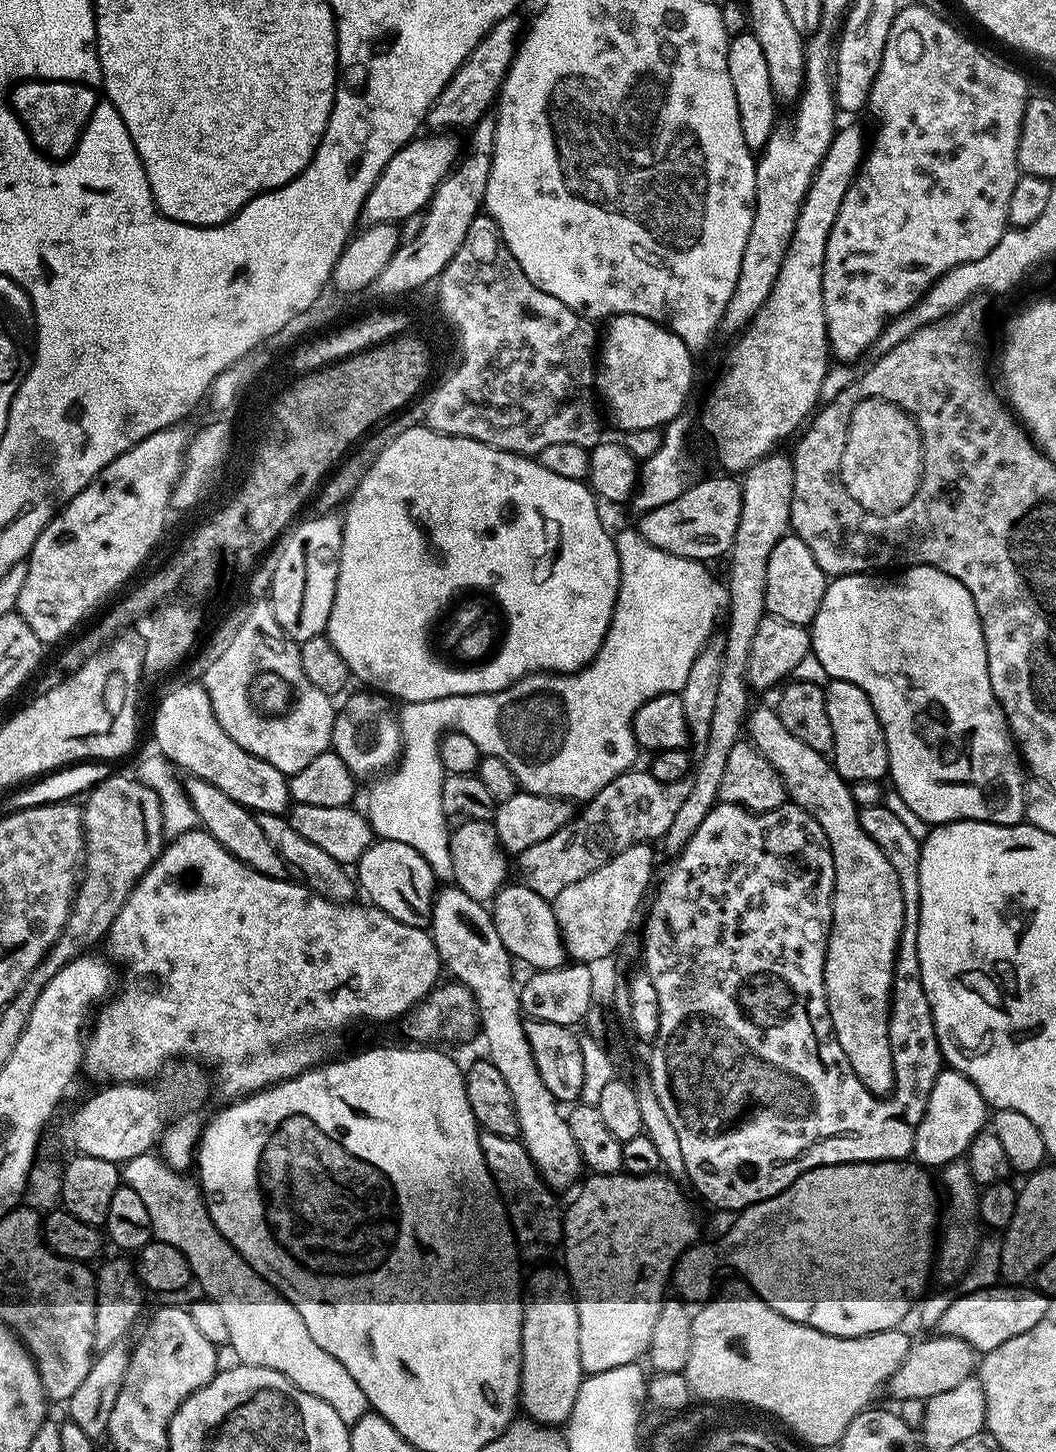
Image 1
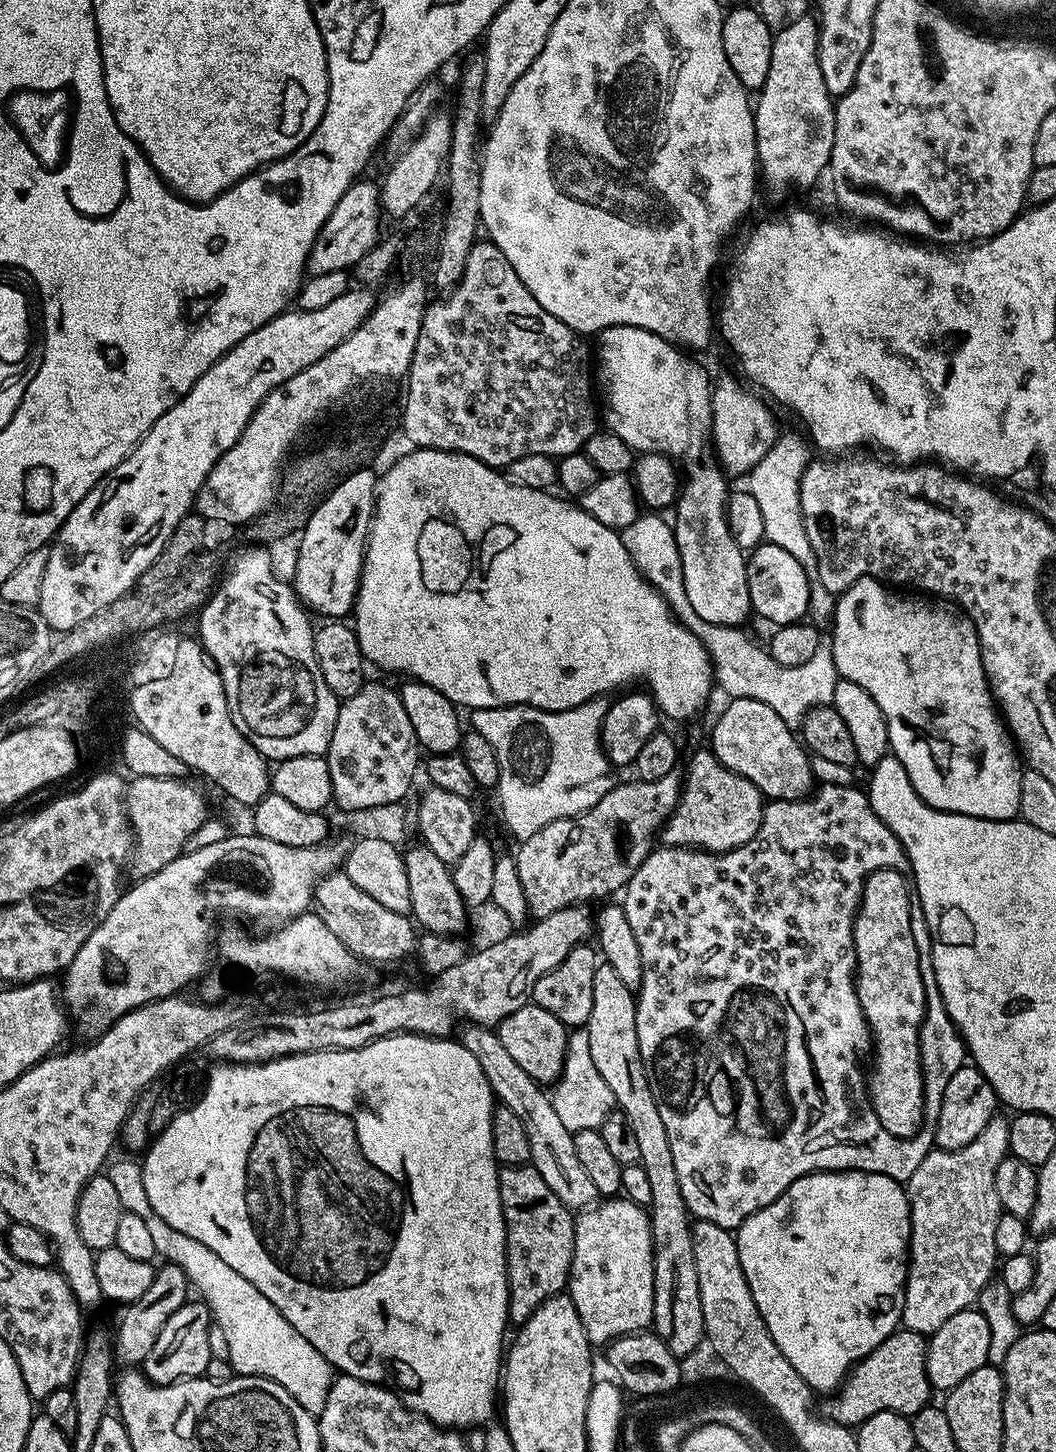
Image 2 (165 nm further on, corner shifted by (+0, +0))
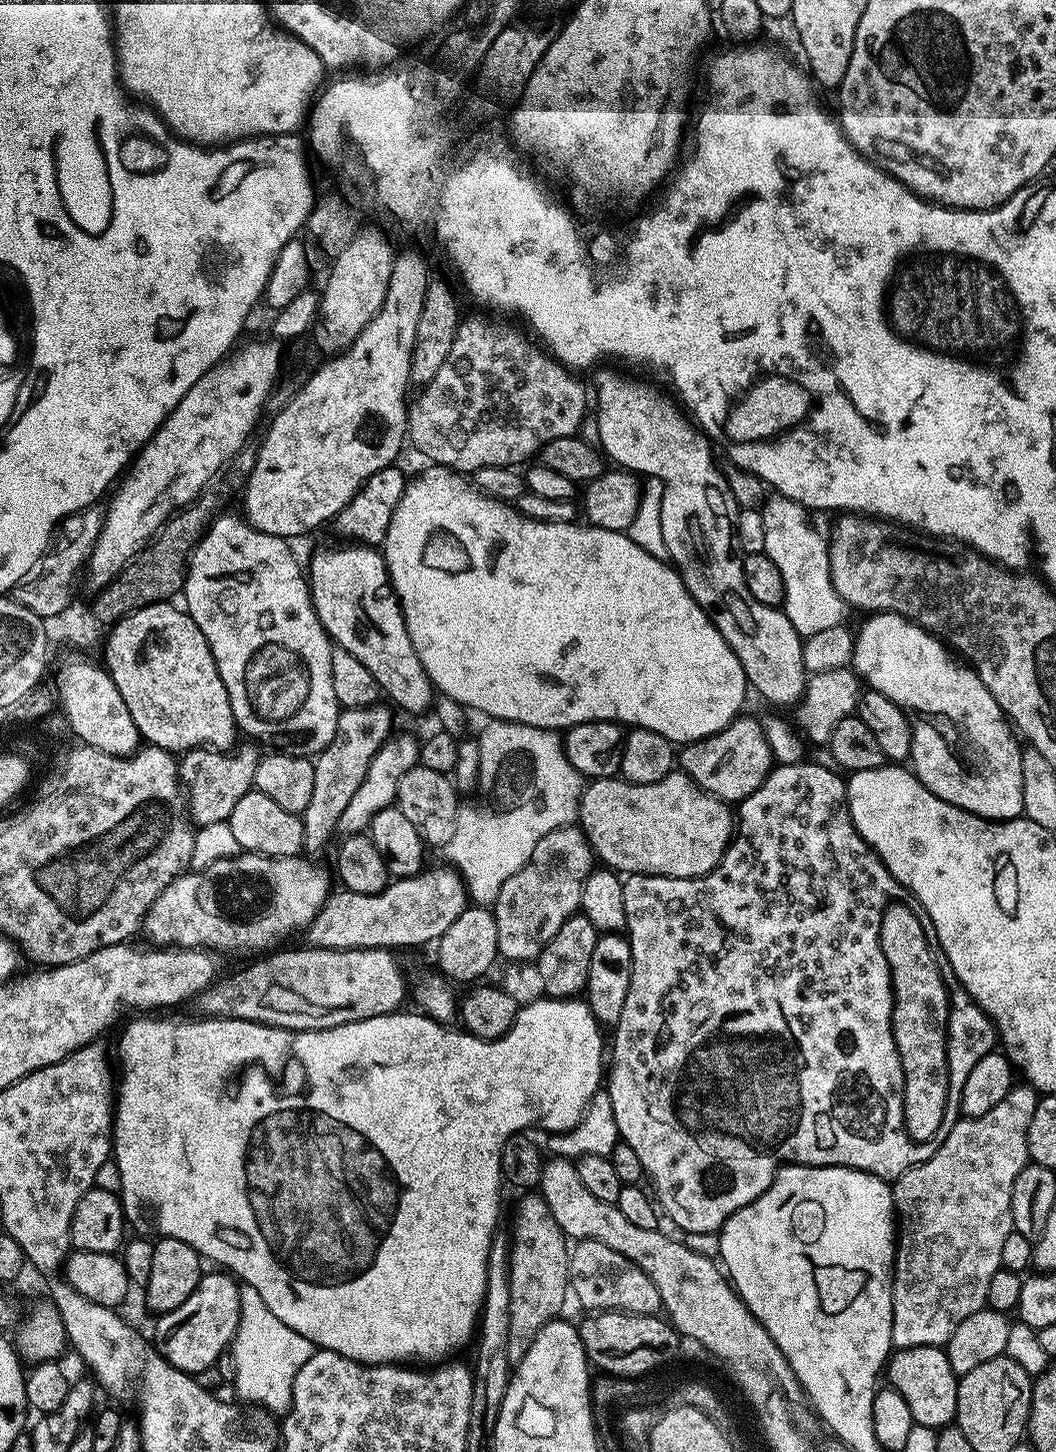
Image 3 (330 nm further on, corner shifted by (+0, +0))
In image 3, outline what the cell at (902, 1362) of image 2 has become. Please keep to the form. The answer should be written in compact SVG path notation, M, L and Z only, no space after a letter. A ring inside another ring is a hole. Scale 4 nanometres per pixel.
M914 1346L893 1351L886 1365L886 1380L902 1394L902 1398L906 1398L906 1406L910 1406L913 1425L920 1424L922 1427L939 1430L949 1427L955 1421L958 1410L958 1377L950 1366L950 1358L943 1347Z

